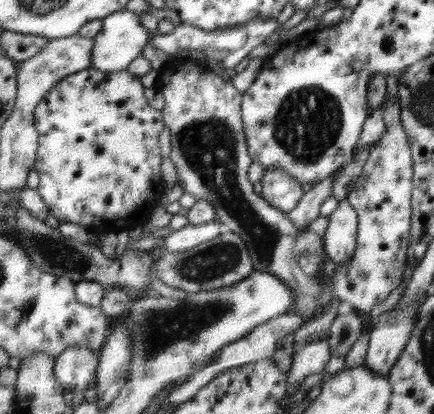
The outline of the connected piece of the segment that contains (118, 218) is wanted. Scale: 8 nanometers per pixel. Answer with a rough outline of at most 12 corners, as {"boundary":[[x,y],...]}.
{"boundary":[[90,67],[37,104],[36,189],[96,231],[165,194],[159,111]]}

